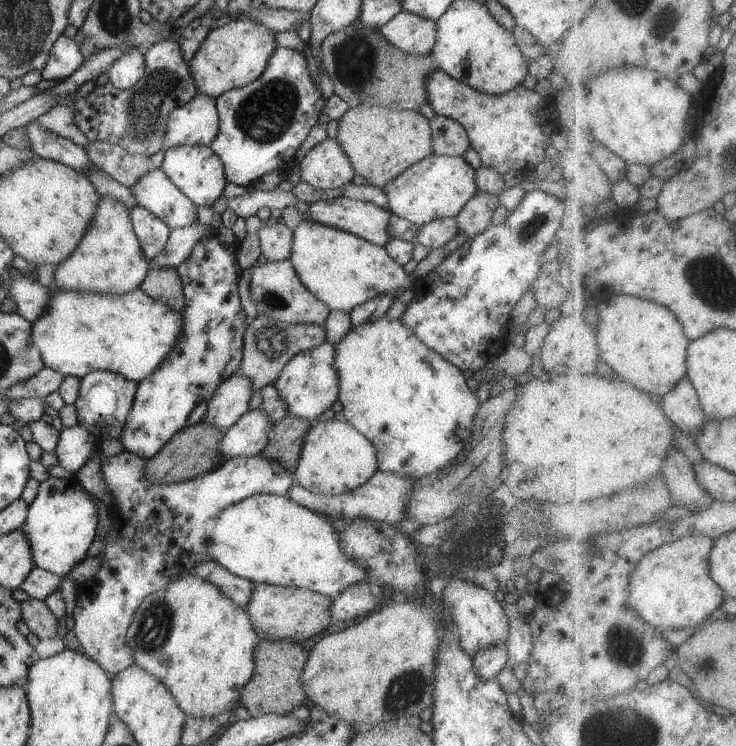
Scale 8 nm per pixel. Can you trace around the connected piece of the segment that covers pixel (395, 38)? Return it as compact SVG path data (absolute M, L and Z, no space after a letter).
M400 11L378 30L392 46L416 56L430 54L437 39L436 21L408 11Z

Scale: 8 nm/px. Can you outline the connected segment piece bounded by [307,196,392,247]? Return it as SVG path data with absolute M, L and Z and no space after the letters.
M337 197L310 203L308 220L340 228L375 245L385 247L390 240L388 222L392 212L376 204Z

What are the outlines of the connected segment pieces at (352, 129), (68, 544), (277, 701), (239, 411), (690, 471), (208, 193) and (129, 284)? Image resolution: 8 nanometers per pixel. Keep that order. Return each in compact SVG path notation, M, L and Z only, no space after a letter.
M359 104L350 107L336 122L335 139L342 146L356 174L364 176L376 188L384 189L400 172L434 153L430 121L414 110Z
M48 477L40 483L36 498L28 505L22 528L36 567L64 577L88 556L88 548L97 539L98 507L76 479Z
M261 637L254 647L254 674L242 687L241 705L246 707L252 717L264 716L268 713L291 714L294 708L305 704L306 694L302 688L300 674L308 654L304 647L293 640L279 640Z
M236 374L229 376L207 401L208 409L202 420L226 431L248 411L248 402L254 392L252 381L248 377Z
M677 445L664 462L663 474L668 480L676 505L705 509L715 501L715 496L704 490L703 484L700 484L695 464Z
M184 145L168 148L164 152L161 169L172 184L187 196L197 207L210 207L222 196L227 180L220 157L204 145Z
M100 196L98 208L88 224L88 230L80 238L74 252L57 264L54 281L48 284L52 292L56 290L76 290L92 294L126 294L139 288L151 269L138 237L132 228L129 209L108 196Z

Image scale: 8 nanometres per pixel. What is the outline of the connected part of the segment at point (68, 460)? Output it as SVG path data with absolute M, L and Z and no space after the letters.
M77 424L71 428L62 428L59 432L54 455L60 468L77 473L82 465L99 453L101 454L100 442L84 426Z

